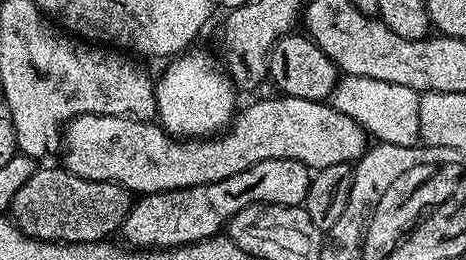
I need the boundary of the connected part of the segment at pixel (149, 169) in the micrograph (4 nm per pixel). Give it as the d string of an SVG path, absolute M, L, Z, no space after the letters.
M284 96L257 98L243 110L224 132L188 140L165 133L164 128L153 120L138 120L124 114L80 114L72 118L63 131L63 166L75 176L119 184L124 190L140 196L191 188L199 184L215 184L219 180L227 180L227 176L235 176L235 172L244 172L246 168L251 168L251 164L259 164L259 160L299 160L310 171L316 172L331 168L331 164L356 163L357 159L365 155L367 131L328 101L316 102Z

